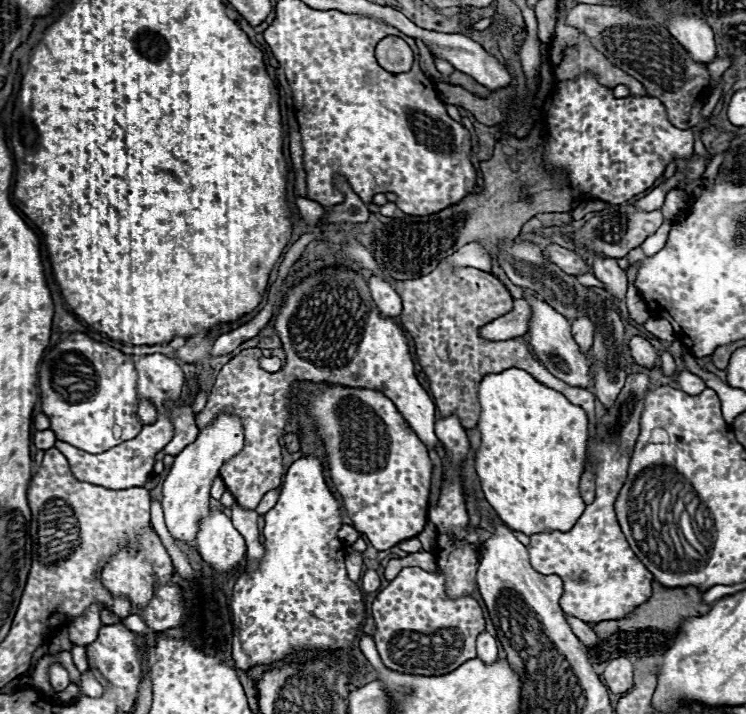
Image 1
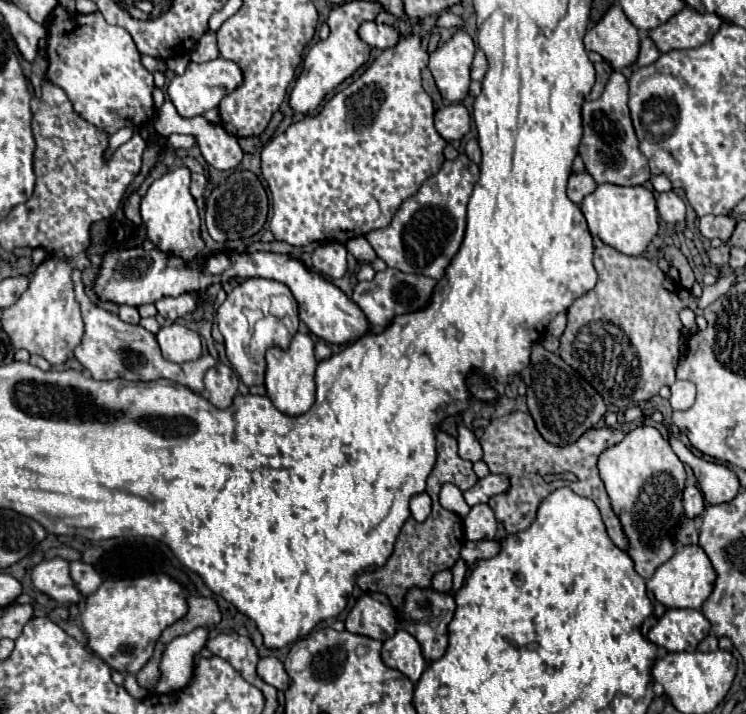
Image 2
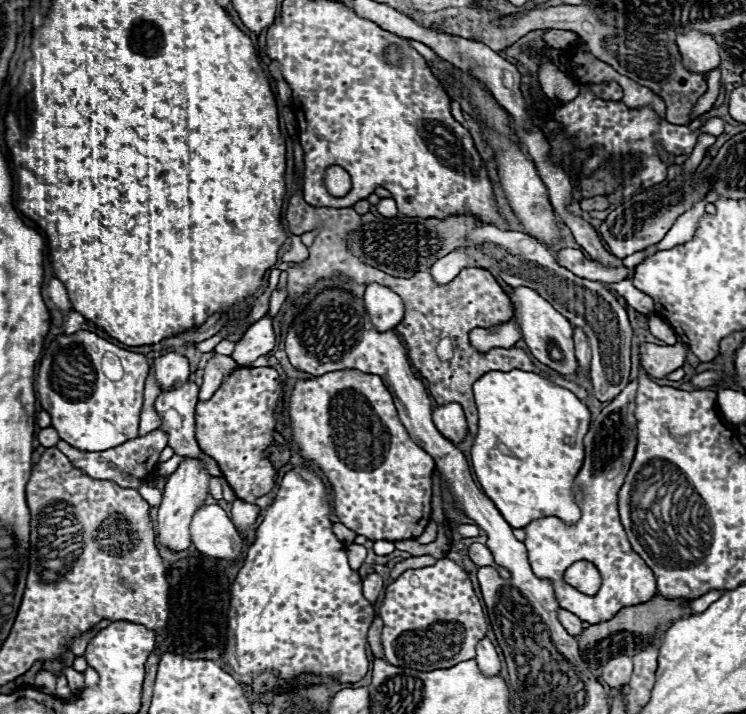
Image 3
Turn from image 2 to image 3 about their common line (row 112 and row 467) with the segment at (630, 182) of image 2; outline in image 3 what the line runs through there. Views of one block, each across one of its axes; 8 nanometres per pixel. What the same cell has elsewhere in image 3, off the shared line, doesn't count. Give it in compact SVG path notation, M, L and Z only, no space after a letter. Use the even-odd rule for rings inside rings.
M632 380L596 416L584 438L586 458L574 480L574 500L582 510L580 520L576 524L564 524L560 518L546 516L532 520L532 524L524 528L524 544L528 548L532 570L536 572L536 576L552 580L558 604L588 624L610 620L612 616L616 616L616 612L620 612L620 608L626 608L628 604L644 604L652 600L652 596L656 596L656 576L630 548L618 514L618 490L624 484L636 450L636 388L638 384L636 380ZM576 560L588 560L600 570L602 586L598 594L586 596L564 582L564 570Z

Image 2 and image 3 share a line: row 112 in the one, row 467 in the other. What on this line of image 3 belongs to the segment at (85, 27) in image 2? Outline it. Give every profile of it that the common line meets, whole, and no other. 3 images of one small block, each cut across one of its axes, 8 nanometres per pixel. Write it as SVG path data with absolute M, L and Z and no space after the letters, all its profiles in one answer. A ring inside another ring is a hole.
M154 430L146 436L128 440L124 444L120 444L116 448L110 448L110 450L104 450L104 452L84 452L84 450L78 450L78 448L66 444L64 440L60 440L56 448L60 448L60 452L64 452L72 460L72 464L76 468L80 468L82 472L86 472L90 478L114 480L122 488L138 488L144 482L144 478L156 468L160 452L166 446L168 446L168 436L162 430Z

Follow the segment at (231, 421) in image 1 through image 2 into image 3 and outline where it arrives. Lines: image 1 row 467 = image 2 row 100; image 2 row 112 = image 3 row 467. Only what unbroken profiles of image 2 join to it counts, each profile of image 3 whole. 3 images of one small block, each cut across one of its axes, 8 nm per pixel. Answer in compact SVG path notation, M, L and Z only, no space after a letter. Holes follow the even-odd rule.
M186 458L180 468L168 478L166 488L164 488L164 496L158 508L158 538L160 538L160 546L168 548L170 552L180 552L186 550L190 546L190 520L192 514L204 506L206 494L208 494L208 472L204 468L204 464L196 458Z

